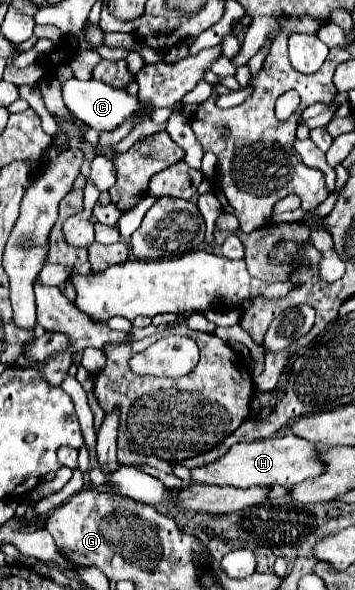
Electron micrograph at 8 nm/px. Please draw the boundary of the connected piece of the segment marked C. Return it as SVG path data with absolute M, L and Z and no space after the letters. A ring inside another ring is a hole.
M68 79L62 87L62 101L68 107L72 115L76 115L80 121L90 125L96 131L108 131L118 127L122 121L134 121L138 115L142 115L142 107L138 103L138 97L132 97L128 91L118 91L102 81L80 81L80 79Z

